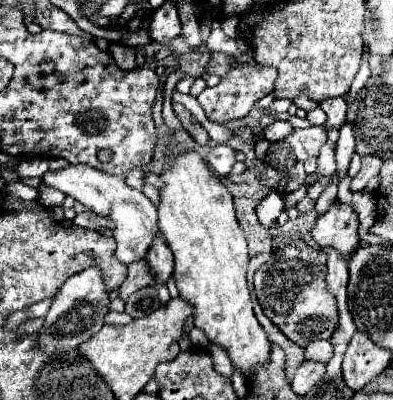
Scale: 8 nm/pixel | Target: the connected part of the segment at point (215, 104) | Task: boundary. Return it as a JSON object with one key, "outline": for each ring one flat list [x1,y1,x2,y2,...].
{"outline":[[239,63,237,69,231,69,225,77,221,77,219,85,207,87,199,95,199,105,203,108,208,119,213,122,227,123,231,119,243,119,261,97,271,93,275,79,277,79,275,67,265,67,265,65,253,67,247,63]]}

